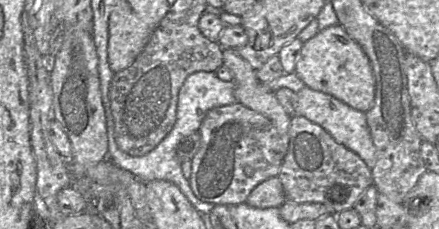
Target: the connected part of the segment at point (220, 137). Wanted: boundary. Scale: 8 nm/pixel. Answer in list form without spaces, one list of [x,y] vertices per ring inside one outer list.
[[[241,103],[213,108],[207,112],[199,129],[200,147],[191,160],[192,173],[188,179],[196,197],[214,205],[245,203],[251,191],[261,182],[279,175],[283,163],[280,139],[273,123],[262,114]]]

